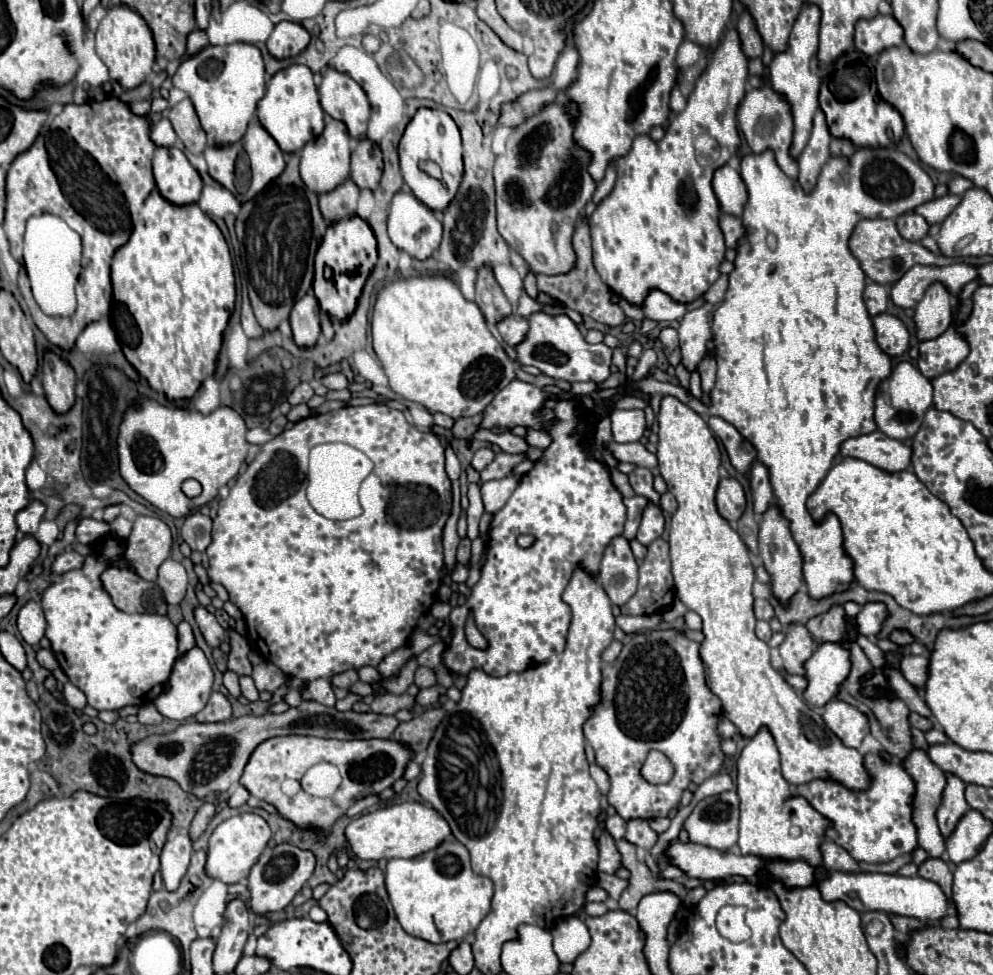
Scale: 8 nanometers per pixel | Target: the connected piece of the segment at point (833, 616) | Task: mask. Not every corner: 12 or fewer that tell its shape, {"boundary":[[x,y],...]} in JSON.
{"boundary":[[844,606],[828,612],[806,622],[820,644],[846,638]]}

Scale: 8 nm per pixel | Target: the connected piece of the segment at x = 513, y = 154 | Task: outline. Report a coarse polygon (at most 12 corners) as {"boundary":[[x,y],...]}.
{"boundary":[[576,102],[512,130],[498,232],[536,274],[574,266],[596,190]]}

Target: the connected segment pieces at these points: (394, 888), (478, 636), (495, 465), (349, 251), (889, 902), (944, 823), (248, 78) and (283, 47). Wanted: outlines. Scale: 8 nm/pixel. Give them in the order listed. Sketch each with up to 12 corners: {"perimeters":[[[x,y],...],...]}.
{"perimeters":[[[446,838],[386,862],[400,926],[462,940],[490,912],[494,884]],[[472,613],[466,622],[465,634],[469,644],[482,650],[488,641],[476,627]],[[508,454],[496,458],[480,472],[480,484],[504,478],[526,458]],[[360,218],[326,228],[314,258],[320,308],[346,320],[378,258]],[[830,872],[824,900],[858,912],[942,920],[956,916],[920,876]],[[948,774],[938,808],[944,838],[954,832],[966,812],[964,782]],[[206,46],[170,82],[216,144],[244,136],[264,96],[258,46]],[[278,22],[266,40],[274,58],[300,54],[310,42],[302,24]]]}

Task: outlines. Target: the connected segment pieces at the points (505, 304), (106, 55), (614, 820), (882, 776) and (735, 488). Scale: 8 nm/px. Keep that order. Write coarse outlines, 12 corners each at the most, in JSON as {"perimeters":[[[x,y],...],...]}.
{"perimeters":[[[490,266],[478,268],[476,304],[490,328],[512,306]],[[110,6],[96,52],[124,90],[153,72],[156,50],[146,20]],[[618,814],[606,818],[606,830],[614,840],[626,834],[626,820]],[[866,754],[872,786],[812,780],[826,836],[882,864],[918,846],[910,776]],[[720,480],[716,506],[720,516],[736,522],[746,506],[738,480]]]}

